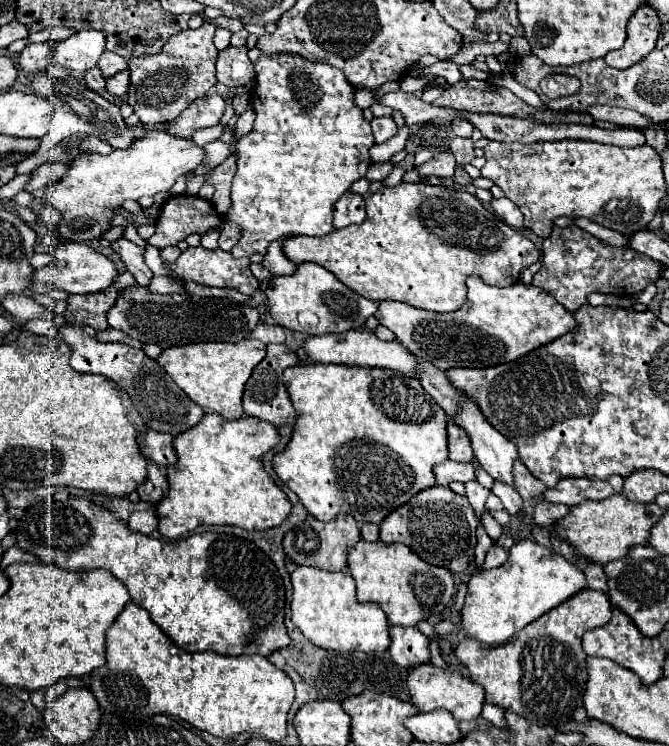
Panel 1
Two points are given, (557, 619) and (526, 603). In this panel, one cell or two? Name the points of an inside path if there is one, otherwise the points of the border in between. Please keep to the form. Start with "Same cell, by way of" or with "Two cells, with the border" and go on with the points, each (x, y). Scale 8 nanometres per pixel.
Two cells, with the border (519, 631), (533, 623), (533, 621), (545, 616), (545, 613), (556, 609), (571, 597), (574, 597)

